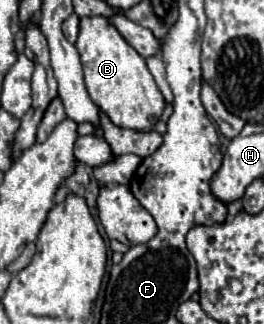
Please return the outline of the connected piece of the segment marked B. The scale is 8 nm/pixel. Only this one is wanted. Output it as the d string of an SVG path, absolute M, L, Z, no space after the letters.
M105 16L81 18L77 50L81 54L81 64L85 72L85 84L91 100L101 112L119 128L129 128L135 132L153 132L155 124L161 120L165 100L157 88L151 72L147 70L145 58L131 48L125 38L107 24Z

